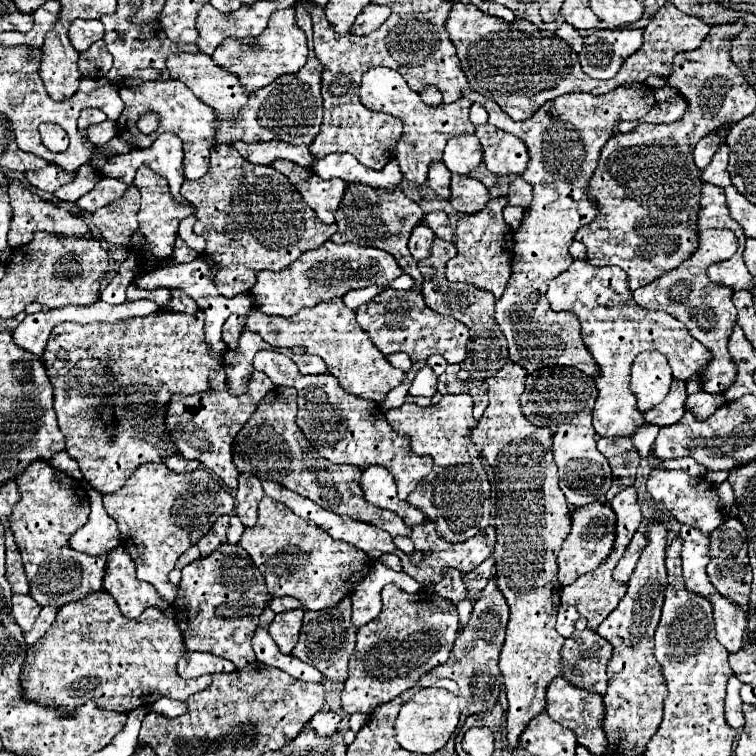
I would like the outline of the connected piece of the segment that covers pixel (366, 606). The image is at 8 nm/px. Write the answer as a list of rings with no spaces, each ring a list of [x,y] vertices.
[[[381,562],[373,564],[371,572],[357,584],[357,588],[351,594],[351,600],[353,600],[351,622],[355,628],[365,626],[367,622],[371,622],[381,612],[381,588],[389,582],[397,584],[407,594],[421,592],[421,584],[417,584],[405,572],[393,571]]]

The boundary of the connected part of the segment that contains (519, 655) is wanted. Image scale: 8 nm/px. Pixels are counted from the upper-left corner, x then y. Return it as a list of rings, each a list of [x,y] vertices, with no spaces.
[[[507,362],[487,384],[489,406],[473,430],[473,442],[495,472],[493,502],[497,544],[493,558],[497,566],[497,586],[509,604],[509,624],[499,668],[509,700],[507,740],[509,746],[515,748],[525,724],[545,710],[545,688],[549,680],[561,674],[559,650],[565,638],[555,630],[561,604],[557,554],[569,534],[571,516],[551,456],[551,432],[533,426],[521,414],[519,396],[525,388],[525,370]]]

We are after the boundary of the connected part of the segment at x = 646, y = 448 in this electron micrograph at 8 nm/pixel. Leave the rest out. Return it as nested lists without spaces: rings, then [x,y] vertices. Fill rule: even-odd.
[[[643,424],[643,426],[631,436],[633,446],[635,446],[635,450],[639,452],[641,458],[649,458],[651,446],[653,446],[653,442],[655,442],[655,438],[657,438],[657,432],[659,432],[659,428],[653,428],[653,426],[649,426],[649,424]]]

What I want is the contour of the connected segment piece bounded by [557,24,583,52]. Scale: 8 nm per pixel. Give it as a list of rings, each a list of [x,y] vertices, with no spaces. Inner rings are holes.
[[[563,24],[563,26],[557,30],[557,34],[559,34],[575,52],[581,52],[581,48],[583,48],[583,38],[581,38],[579,30],[575,30],[571,24]]]

